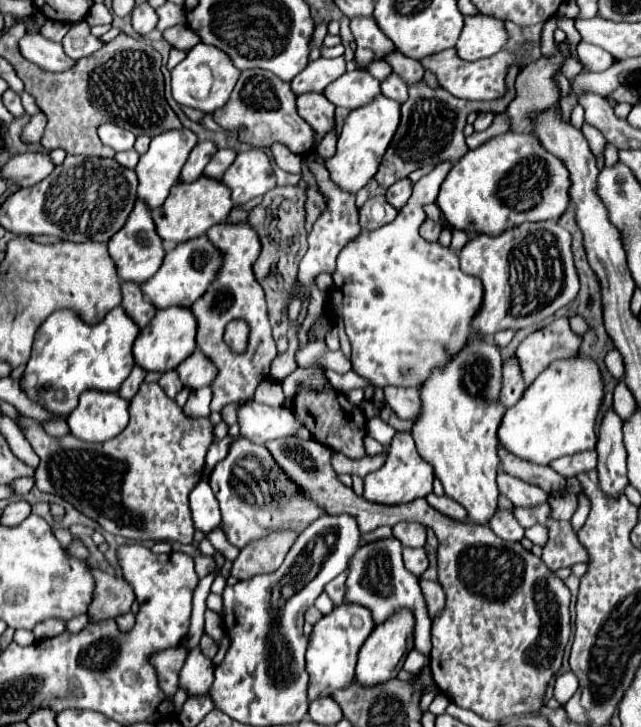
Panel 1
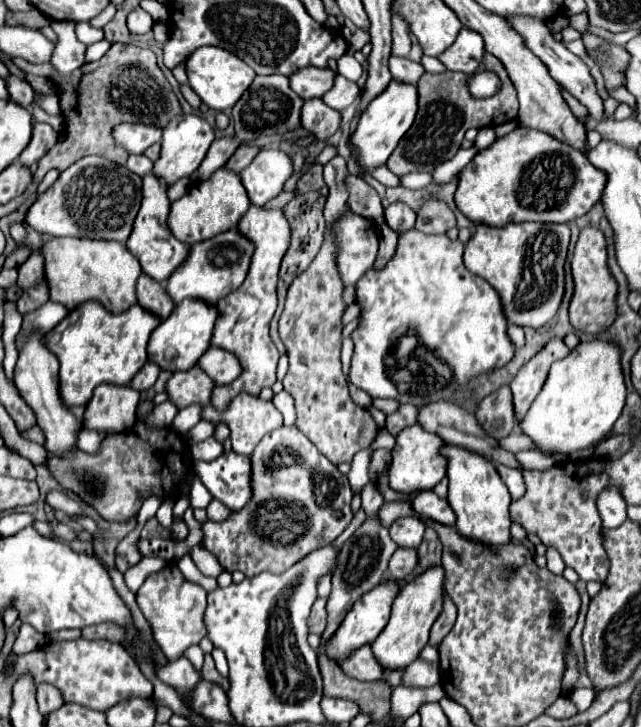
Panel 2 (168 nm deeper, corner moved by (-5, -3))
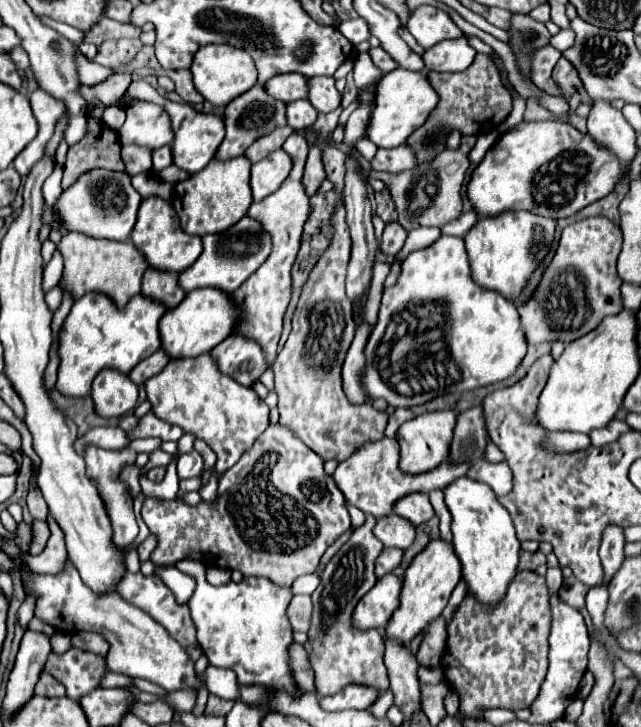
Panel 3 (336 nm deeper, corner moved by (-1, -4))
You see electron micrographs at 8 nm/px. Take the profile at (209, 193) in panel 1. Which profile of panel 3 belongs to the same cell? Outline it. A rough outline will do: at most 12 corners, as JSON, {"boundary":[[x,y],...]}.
{"boundary":[[245,157],[175,185],[189,235],[223,233],[251,205]]}

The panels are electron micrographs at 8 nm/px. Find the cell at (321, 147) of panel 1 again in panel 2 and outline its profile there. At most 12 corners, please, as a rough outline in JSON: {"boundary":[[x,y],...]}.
{"boundary":[[325,164],[325,242],[293,280],[279,334],[297,428],[333,464],[381,426],[341,370],[343,284],[333,220],[351,212]]}

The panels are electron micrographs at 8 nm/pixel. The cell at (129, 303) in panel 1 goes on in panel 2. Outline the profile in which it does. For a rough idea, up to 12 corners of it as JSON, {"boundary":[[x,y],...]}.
{"boundary":[[145,274],[137,282],[137,302],[165,320],[175,308],[165,286]]}

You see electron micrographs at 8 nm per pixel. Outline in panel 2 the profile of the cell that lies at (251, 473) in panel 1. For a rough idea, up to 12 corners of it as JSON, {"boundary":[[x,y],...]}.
{"boundary":[[221,454],[195,462],[209,494],[229,510],[251,496],[251,460]]}

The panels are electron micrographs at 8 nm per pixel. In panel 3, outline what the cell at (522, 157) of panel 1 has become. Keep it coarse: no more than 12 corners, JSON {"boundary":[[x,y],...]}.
{"boundary":[[561,121],[501,135],[471,173],[479,217],[553,221],[609,195],[611,153]]}

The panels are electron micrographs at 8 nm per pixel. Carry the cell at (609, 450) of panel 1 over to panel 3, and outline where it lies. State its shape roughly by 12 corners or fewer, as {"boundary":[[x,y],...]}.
{"boundary":[[607,525],[599,557],[605,581],[623,563],[625,537],[619,525]]}

